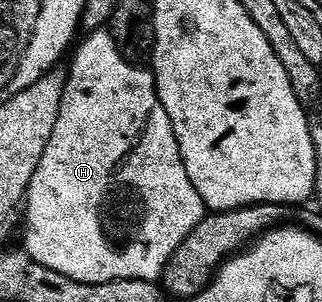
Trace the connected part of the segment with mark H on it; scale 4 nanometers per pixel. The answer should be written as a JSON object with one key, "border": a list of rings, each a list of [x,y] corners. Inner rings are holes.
{"border":[[[94,30],[78,48],[74,61],[68,67],[64,98],[60,102],[60,118],[56,118],[56,130],[52,130],[52,138],[40,158],[40,166],[36,166],[36,174],[32,174],[30,188],[26,191],[24,212],[26,208],[26,244],[24,251],[40,266],[48,266],[48,270],[56,270],[56,274],[64,274],[64,278],[72,278],[81,284],[107,284],[117,280],[157,281],[166,268],[167,262],[176,254],[180,242],[196,230],[196,226],[208,215],[205,202],[196,194],[196,186],[192,186],[192,178],[188,178],[188,170],[182,161],[180,146],[176,134],[172,130],[172,122],[164,110],[158,97],[158,89],[154,86],[154,73],[146,72],[137,63],[126,59],[114,37],[106,30]]]}

